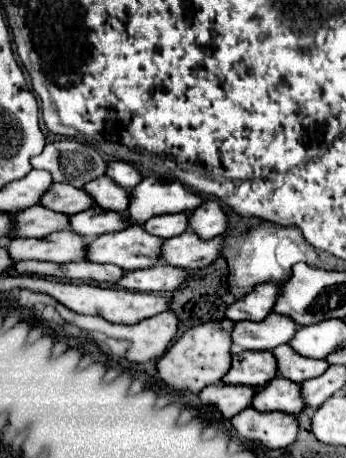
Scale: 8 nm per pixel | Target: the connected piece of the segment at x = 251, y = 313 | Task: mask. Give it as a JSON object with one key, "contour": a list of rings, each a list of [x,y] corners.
{"contour":[[[259,284],[247,296],[243,296],[241,300],[227,306],[225,318],[233,320],[233,322],[235,320],[261,322],[273,310],[277,294],[279,294],[277,284]]]}

